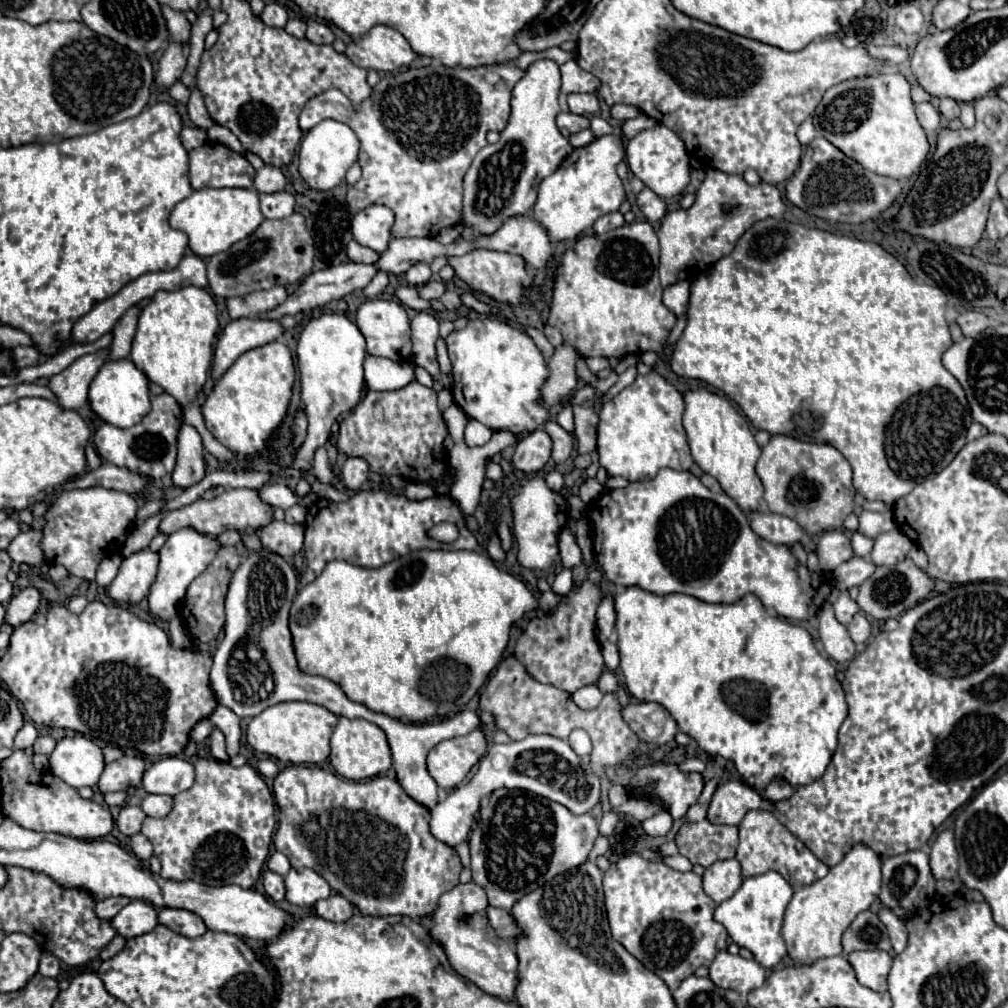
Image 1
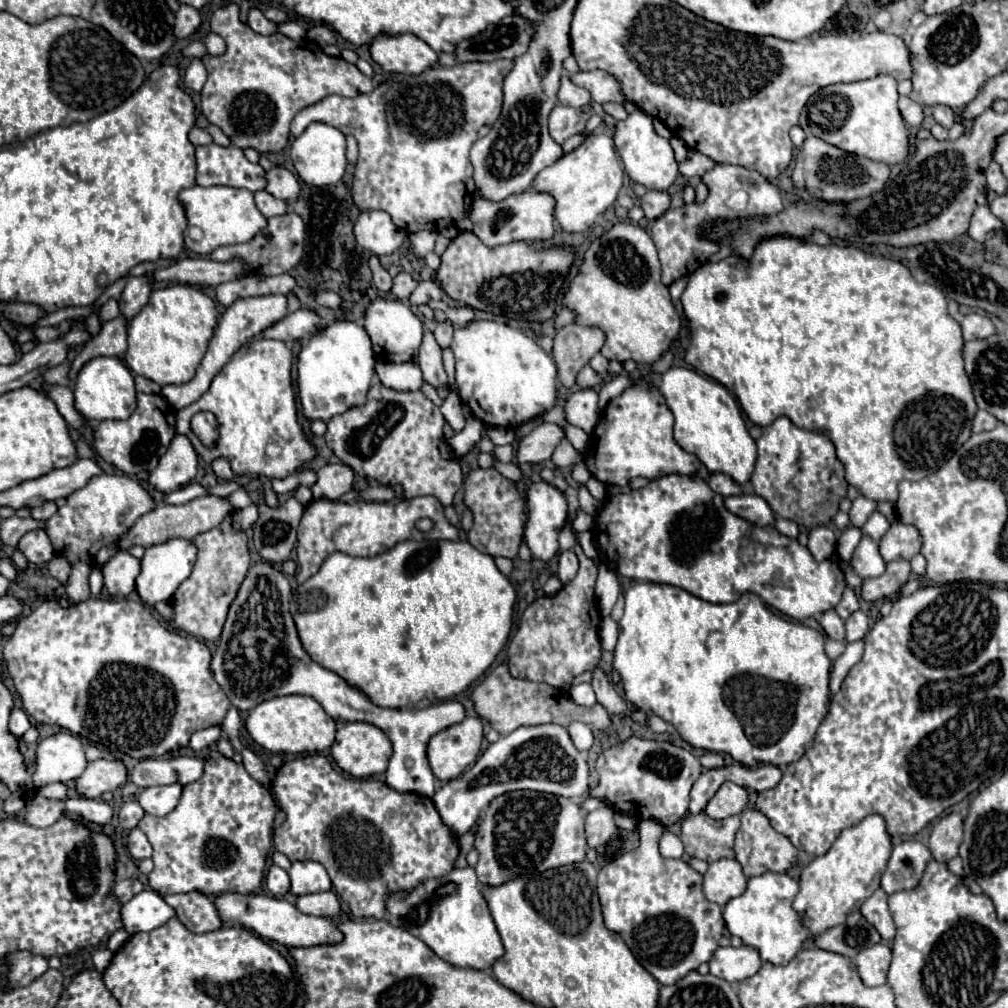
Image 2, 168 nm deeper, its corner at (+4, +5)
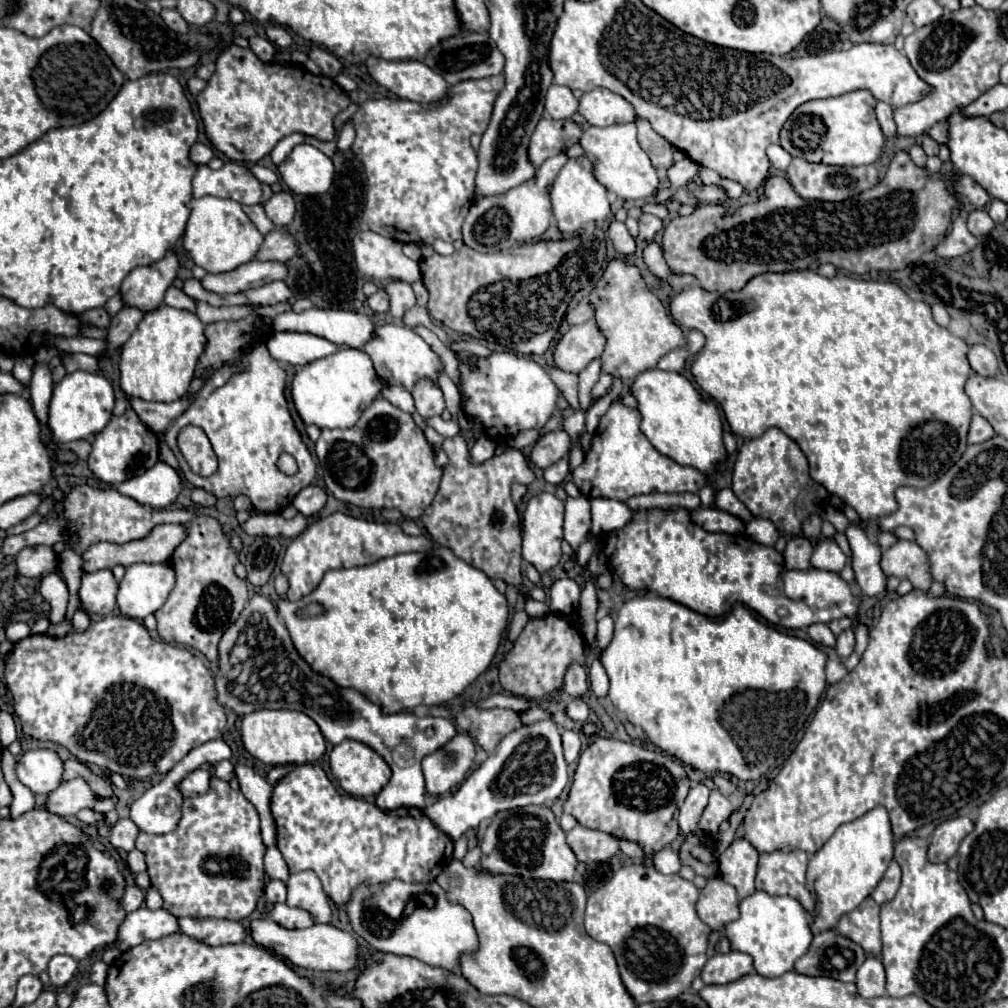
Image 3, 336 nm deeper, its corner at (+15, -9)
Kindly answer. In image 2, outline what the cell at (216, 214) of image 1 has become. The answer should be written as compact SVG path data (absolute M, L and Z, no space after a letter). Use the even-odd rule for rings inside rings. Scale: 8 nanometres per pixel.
M191 186L179 192L179 200L185 206L189 220L185 230L185 248L195 254L207 256L219 246L243 244L267 226L267 218L255 206L253 192L247 192L245 188Z

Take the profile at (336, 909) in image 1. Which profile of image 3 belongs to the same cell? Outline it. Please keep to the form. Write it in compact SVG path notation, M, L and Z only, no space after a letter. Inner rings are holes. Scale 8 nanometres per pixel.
M276 904L272 908L272 920L284 928L310 928L316 922L310 912L302 908L290 908L286 904Z

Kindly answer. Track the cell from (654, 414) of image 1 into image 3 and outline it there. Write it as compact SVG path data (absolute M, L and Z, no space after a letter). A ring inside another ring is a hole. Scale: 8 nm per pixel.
M614 402L608 408L608 412L600 418L600 424L592 438L592 446L588 448L584 462L572 472L574 484L586 498L604 496L624 502L636 494L698 492L704 486L706 476L700 470L680 466L668 456L656 452L656 448L640 430L640 422L640 412L620 402Z

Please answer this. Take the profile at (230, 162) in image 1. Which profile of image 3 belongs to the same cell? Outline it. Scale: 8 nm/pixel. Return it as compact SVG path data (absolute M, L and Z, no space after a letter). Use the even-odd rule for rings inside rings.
M226 162L220 170L200 164L192 180L192 190L194 198L218 196L240 204L262 204L272 196L270 186L258 182L250 170L238 162Z

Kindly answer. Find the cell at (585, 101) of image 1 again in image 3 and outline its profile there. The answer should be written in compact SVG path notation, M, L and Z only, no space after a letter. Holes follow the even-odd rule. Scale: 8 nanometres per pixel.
M552 84L546 94L546 112L554 120L570 118L578 110L578 100L574 98L572 90L568 86Z

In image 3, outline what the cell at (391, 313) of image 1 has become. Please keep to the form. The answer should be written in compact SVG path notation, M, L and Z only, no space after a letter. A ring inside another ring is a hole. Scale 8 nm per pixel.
M390 322L390 324L376 326L374 336L364 344L364 352L372 358L374 370L382 382L400 384L408 390L412 390L416 380L420 380L424 376L436 380L436 374L442 368L440 358L430 350L430 346L412 328L408 328L404 324Z

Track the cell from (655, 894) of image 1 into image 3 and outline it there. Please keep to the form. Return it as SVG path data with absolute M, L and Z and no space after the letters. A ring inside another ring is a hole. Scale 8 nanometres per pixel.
M638 862L622 866L612 876L610 882L599 886L588 896L584 928L594 940L604 942L612 948L620 968L622 982L638 1004L676 998L684 990L690 990L692 980L700 976L700 970L708 960L706 956L708 938L714 930L698 918L694 910L696 900L698 900L698 890L692 882L682 880L678 874L664 876L656 872L652 866L644 866Z

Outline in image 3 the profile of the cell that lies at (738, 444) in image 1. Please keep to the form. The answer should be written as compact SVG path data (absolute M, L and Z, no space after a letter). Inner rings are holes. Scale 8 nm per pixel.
M648 370L636 376L630 390L638 400L638 410L642 414L640 428L660 454L672 458L680 466L690 466L704 474L710 474L726 460L728 454L722 440L720 412L716 404L704 398L688 378L678 372Z

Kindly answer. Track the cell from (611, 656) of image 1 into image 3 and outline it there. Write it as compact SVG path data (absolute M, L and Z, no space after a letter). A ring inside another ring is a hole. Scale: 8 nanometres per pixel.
M604 616L602 620L598 620L598 632L596 632L596 640L592 642L592 646L602 652L610 644L610 640L612 640L612 618Z

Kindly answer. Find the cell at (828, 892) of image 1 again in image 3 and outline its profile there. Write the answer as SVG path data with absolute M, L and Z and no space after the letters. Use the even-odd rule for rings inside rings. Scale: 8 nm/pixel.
M876 806L868 814L848 822L836 830L836 834L810 858L806 872L806 888L816 898L816 912L810 922L812 934L820 934L836 928L840 918L860 906L864 898L876 888L888 862L894 854L894 836L884 806Z

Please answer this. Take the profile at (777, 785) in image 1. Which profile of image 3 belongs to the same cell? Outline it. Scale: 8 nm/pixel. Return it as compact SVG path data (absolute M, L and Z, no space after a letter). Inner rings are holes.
M694 784L692 786L688 798L680 806L680 816L678 816L680 830L684 834L690 834L692 830L696 830L700 814L702 814L702 810L708 804L708 796L710 796L710 788L706 788L704 784Z

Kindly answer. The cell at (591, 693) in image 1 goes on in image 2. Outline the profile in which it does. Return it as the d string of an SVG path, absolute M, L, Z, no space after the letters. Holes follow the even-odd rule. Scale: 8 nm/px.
M577 684L569 690L569 696L575 704L579 706L593 706L597 700L595 700L595 692L591 688L591 684Z

